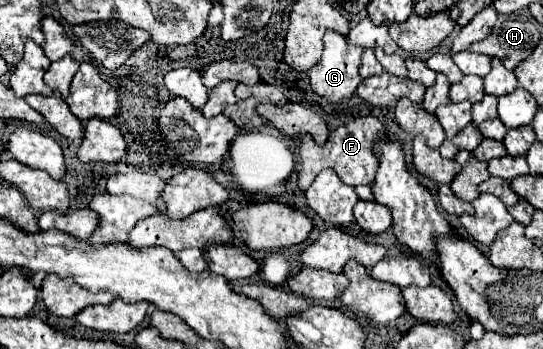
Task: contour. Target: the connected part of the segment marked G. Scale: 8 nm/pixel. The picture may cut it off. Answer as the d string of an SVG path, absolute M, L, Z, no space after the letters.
M329 30L325 34L325 46L323 46L323 54L319 58L319 62L309 70L309 82L311 82L311 90L317 94L317 96L323 96L327 98L331 104L341 104L343 100L349 100L361 78L359 78L359 64L361 64L361 52L363 48L361 46L353 46L347 42L345 36Z

